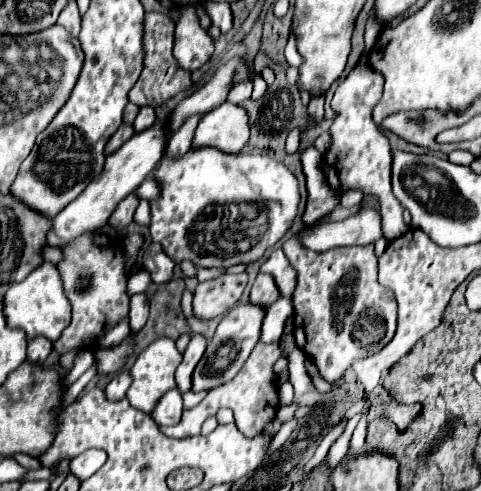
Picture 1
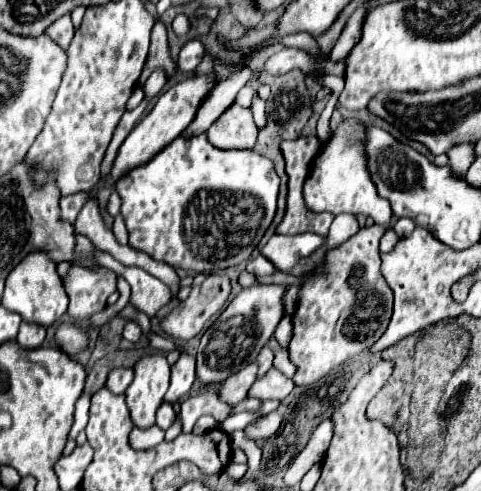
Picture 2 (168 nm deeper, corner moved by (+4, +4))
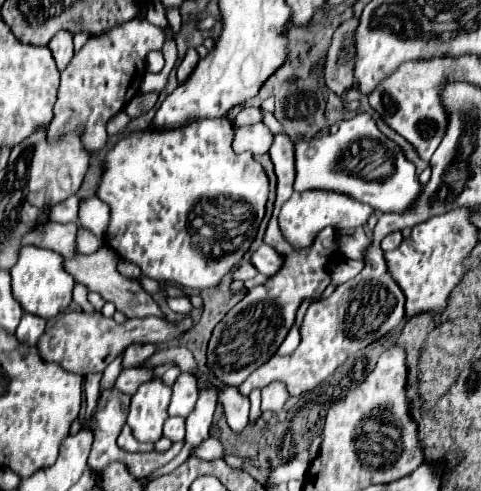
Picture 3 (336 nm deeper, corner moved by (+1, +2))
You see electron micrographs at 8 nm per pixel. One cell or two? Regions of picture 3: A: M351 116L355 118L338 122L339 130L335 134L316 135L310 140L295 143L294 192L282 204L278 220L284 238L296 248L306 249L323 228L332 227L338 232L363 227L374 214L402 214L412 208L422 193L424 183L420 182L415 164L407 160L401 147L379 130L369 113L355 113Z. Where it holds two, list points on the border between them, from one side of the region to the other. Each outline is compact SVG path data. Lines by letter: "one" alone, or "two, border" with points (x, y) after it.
A: two, border (294, 191), (333, 189), (347, 193), (382, 212)

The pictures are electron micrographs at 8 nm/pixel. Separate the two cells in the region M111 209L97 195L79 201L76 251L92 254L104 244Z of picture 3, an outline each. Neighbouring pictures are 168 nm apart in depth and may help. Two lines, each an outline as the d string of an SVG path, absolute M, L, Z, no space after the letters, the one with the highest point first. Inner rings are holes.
M97 195L79 201L78 225L91 230L96 238L103 242L110 216L111 209L108 209L108 204L100 200Z
M79 226L78 234L75 237L75 244L76 251L83 254L92 254L92 252L96 252L104 242L96 238L91 230L86 230L86 228Z

